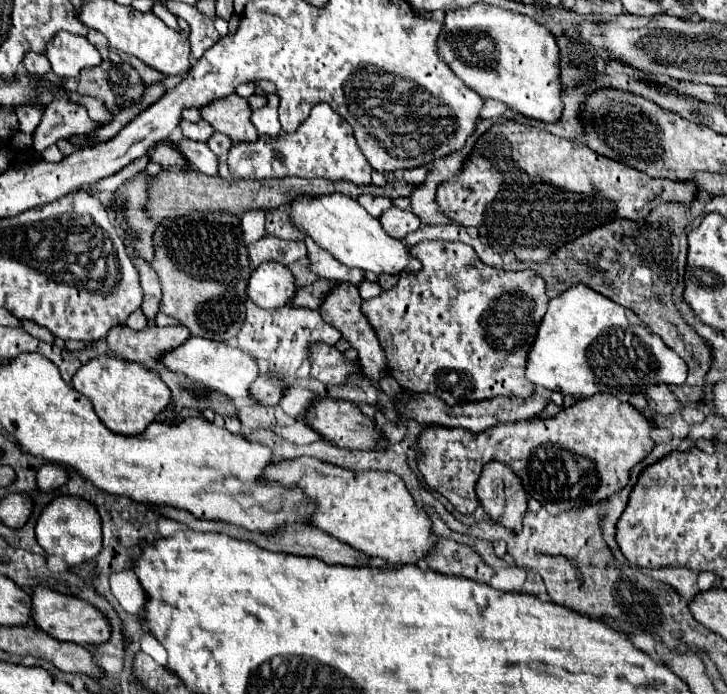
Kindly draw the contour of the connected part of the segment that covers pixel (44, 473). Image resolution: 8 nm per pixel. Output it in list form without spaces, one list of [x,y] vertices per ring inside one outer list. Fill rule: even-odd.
[[[46,463],[40,467],[36,479],[38,479],[38,487],[42,491],[54,491],[54,489],[62,487],[62,483],[66,483],[68,477],[66,477],[66,471],[62,467]]]

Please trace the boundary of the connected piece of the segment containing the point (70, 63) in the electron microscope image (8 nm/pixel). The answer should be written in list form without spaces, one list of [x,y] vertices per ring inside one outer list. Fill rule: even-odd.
[[[56,33],[46,47],[46,57],[52,65],[52,71],[58,77],[78,77],[86,67],[100,65],[100,53],[86,37],[72,33]]]

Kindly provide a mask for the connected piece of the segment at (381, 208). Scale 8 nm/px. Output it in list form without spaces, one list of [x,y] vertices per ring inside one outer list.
[[[369,194],[360,195],[356,201],[372,215],[372,217],[380,217],[386,209],[392,207],[392,201],[388,197],[372,196]]]

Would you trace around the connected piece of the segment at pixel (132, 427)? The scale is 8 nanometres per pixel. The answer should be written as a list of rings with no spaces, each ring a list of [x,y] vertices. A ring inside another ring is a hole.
[[[96,357],[84,363],[74,379],[72,387],[92,401],[92,407],[100,421],[114,433],[120,435],[138,435],[142,433],[158,413],[162,413],[170,403],[170,389],[158,377],[158,373],[144,369],[138,363],[120,359],[120,357]]]

